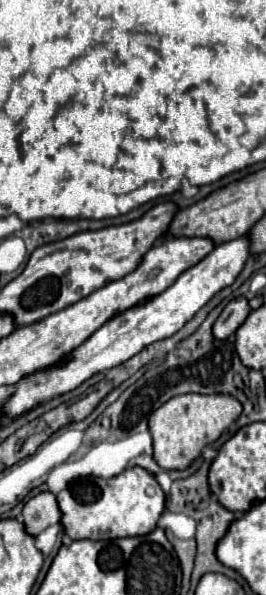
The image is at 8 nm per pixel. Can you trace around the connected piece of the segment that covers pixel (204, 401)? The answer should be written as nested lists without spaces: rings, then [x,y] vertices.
[[[177,395],[169,399],[149,417],[155,461],[167,471],[187,469],[207,445],[213,445],[239,419],[241,411],[241,403],[231,395]]]

